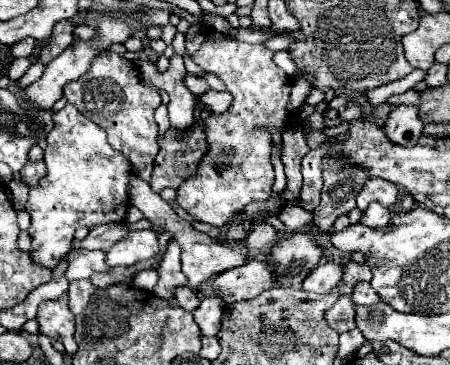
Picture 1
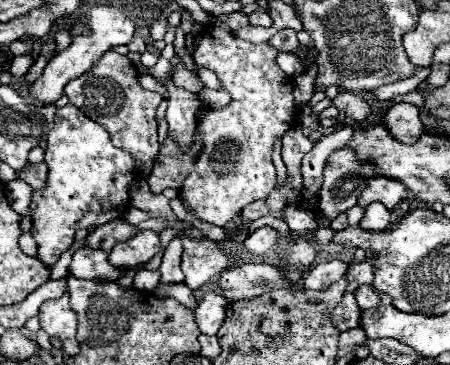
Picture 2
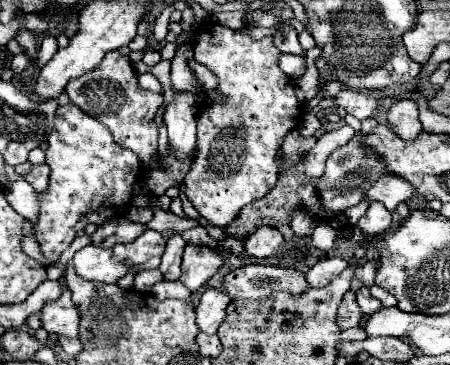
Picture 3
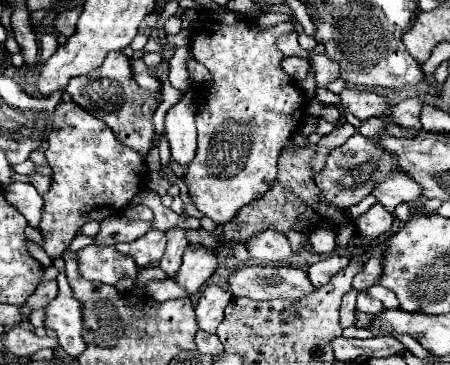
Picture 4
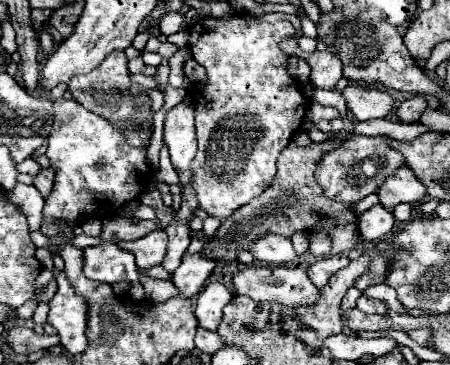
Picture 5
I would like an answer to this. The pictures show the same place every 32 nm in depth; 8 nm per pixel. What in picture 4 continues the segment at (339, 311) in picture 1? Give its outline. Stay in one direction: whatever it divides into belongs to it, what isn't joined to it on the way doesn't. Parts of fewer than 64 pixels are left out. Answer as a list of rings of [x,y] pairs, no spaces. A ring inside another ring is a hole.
[[[350,290],[344,294],[344,300],[340,304],[340,326],[342,328],[348,328],[356,322],[356,296],[358,292],[356,290]]]

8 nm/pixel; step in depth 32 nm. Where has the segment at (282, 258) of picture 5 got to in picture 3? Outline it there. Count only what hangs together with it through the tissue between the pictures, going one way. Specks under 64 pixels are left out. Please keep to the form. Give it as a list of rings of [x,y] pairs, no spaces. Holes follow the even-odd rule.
[[[262,226],[244,240],[244,250],[254,258],[264,260],[274,254],[286,252],[286,240],[282,238],[282,234],[276,228]]]

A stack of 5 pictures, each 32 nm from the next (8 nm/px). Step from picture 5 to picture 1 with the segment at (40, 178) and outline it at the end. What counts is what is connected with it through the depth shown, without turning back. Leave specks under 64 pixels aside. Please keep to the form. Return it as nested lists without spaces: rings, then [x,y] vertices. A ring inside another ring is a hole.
[[[38,160],[38,162],[28,162],[28,164],[20,170],[24,182],[30,184],[30,186],[38,184],[38,180],[44,178],[44,172],[46,172],[46,166],[44,166],[43,160]]]

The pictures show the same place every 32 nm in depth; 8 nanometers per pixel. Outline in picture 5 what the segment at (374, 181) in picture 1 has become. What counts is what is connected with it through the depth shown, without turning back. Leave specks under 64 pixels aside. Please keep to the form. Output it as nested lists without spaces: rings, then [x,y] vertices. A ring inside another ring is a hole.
[[[398,168],[392,176],[388,176],[388,180],[384,180],[384,184],[380,184],[380,188],[376,190],[380,204],[386,210],[394,210],[396,204],[402,202],[418,202],[426,196],[426,188],[422,186],[422,182],[408,172],[408,168]]]

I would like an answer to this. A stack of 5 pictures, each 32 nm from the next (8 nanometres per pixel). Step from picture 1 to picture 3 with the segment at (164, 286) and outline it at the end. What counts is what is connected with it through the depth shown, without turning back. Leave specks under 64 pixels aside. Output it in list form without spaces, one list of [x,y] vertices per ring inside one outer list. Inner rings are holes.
[[[174,234],[168,244],[166,250],[162,254],[162,264],[160,264],[160,272],[164,274],[164,280],[180,280],[180,262],[182,262],[182,252],[184,252],[184,238],[180,234]]]

